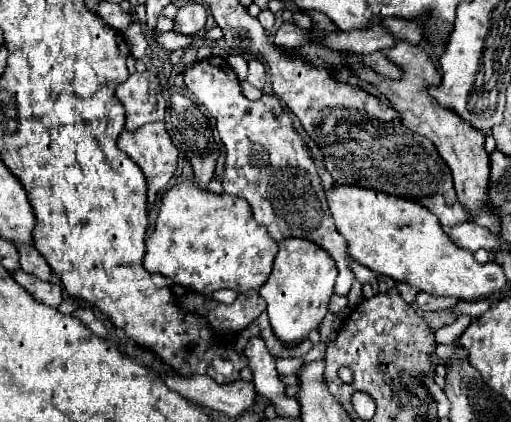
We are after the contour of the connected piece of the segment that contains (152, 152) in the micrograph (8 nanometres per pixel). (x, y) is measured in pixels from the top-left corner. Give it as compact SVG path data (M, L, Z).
M152 122L152 124L144 126L144 130L140 130L136 134L128 134L124 130L120 134L120 138L118 138L118 148L122 152L126 152L144 170L146 182L148 182L148 202L152 206L154 200L156 200L156 196L158 196L158 192L160 192L160 188L164 188L170 182L170 178L174 176L174 172L176 172L178 150L176 150L176 146L170 140L170 134L166 132L164 122Z

